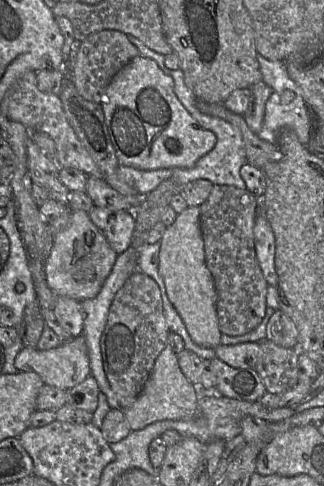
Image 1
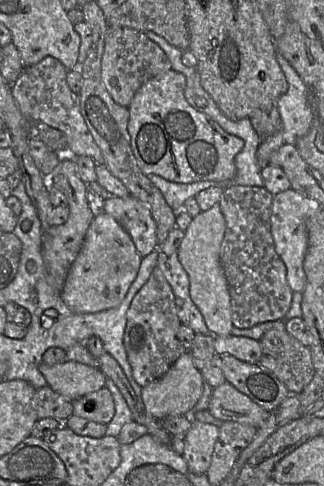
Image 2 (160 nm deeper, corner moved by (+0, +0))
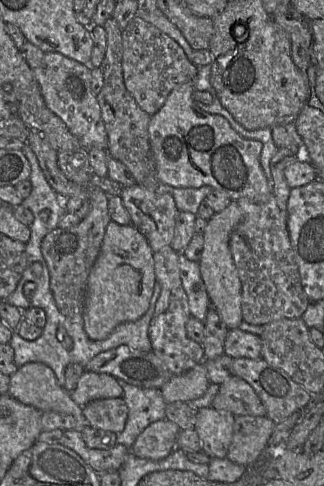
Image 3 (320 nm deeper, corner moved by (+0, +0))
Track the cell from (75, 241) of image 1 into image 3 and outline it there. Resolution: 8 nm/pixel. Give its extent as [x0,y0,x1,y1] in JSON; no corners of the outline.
[83,221,155,340]

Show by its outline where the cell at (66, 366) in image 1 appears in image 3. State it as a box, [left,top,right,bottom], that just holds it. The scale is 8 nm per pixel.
[70,371,123,407]

